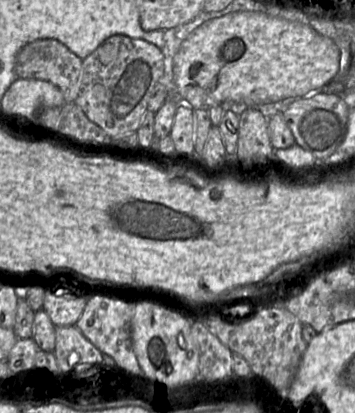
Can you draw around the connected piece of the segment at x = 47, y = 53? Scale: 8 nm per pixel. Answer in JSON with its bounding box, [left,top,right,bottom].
[16,39,82,103]

